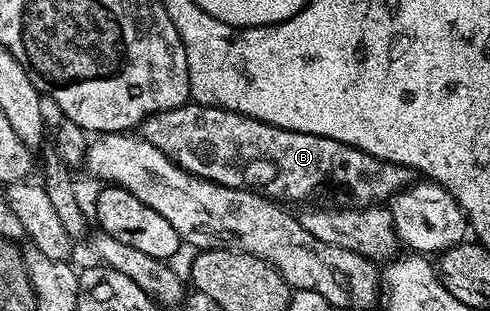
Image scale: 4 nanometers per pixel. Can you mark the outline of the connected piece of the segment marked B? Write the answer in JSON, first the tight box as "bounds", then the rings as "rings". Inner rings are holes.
{"bounds":[141,103,416,206],"rings":[[[188,103],[154,113],[141,126],[141,135],[157,151],[161,151],[177,167],[198,177],[209,179],[218,185],[234,189],[250,189],[262,193],[279,203],[307,201],[303,203],[327,203],[330,197],[352,197],[356,206],[390,202],[396,193],[410,189],[416,180],[415,170],[389,163],[369,155],[352,145],[345,145],[337,139],[325,139],[321,135],[309,135],[301,131],[289,131],[217,105],[196,105]]]}

